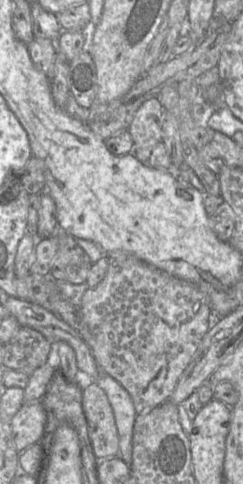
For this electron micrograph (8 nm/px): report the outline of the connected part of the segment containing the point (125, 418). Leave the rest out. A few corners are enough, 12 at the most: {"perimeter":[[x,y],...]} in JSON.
{"perimeter":[[112,376],[97,383],[112,407],[119,436],[118,456],[132,463],[137,413],[128,391]]}

